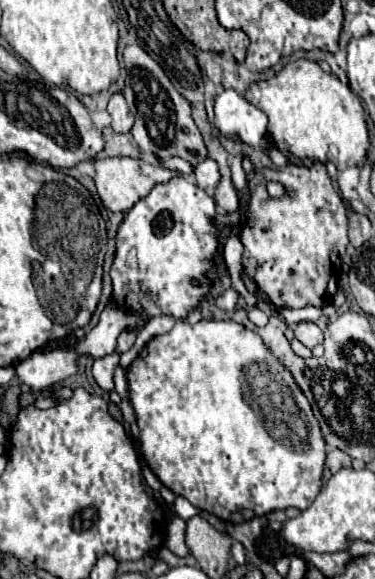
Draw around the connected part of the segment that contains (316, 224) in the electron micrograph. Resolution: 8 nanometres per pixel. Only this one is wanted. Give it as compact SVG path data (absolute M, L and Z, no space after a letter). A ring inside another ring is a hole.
M315 162L313 166L285 166L281 170L271 168L255 168L253 178L249 178L249 214L247 222L239 232L239 240L243 244L243 270L249 278L253 278L261 292L269 296L269 300L277 308L303 308L303 306L325 306L331 304L333 294L337 292L337 276L347 254L347 210L341 196L335 192L331 178L325 170L325 164ZM269 180L281 182L287 186L287 194L283 198L271 198L267 194L265 184Z

